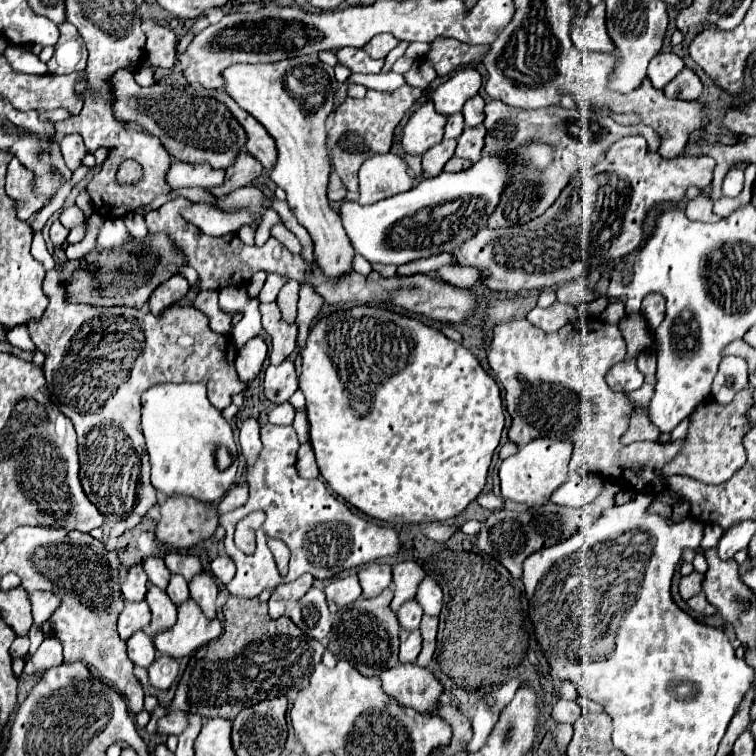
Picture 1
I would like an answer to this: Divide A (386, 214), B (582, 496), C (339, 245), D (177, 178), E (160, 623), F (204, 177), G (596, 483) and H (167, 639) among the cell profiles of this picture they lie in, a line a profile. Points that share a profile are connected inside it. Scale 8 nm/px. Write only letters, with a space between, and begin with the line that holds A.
A
B G
C
D F
E
H

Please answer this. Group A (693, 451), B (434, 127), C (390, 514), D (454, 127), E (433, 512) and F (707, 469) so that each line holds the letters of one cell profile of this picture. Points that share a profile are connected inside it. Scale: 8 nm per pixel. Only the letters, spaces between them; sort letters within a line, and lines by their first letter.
A F
B
C E
D

